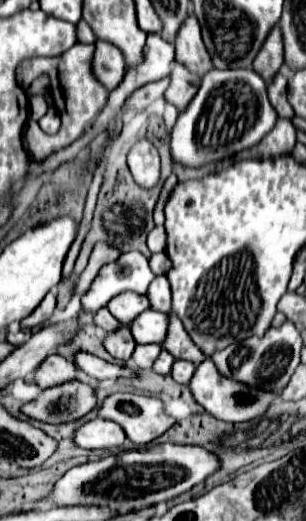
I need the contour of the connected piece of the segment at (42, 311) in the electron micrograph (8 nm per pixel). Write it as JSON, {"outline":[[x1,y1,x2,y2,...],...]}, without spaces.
{"outline":[[52,289,52,291,42,299,42,303,40,303,26,319,20,321,20,325,22,325,22,327,36,327,36,325,44,323,46,319,52,317,54,307,56,307,56,289]]}

